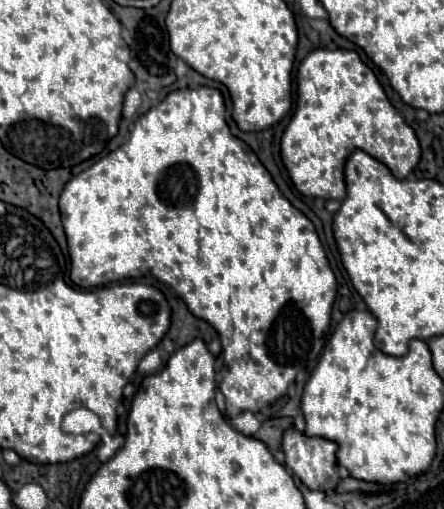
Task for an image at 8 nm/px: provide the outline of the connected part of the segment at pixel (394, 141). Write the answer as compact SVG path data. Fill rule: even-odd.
M316 49L298 67L298 101L294 117L282 135L282 161L302 195L342 201L346 197L344 165L354 149L362 149L382 161L398 179L406 179L420 159L420 143L414 129L392 107L378 77L360 59L360 55L350 49Z

